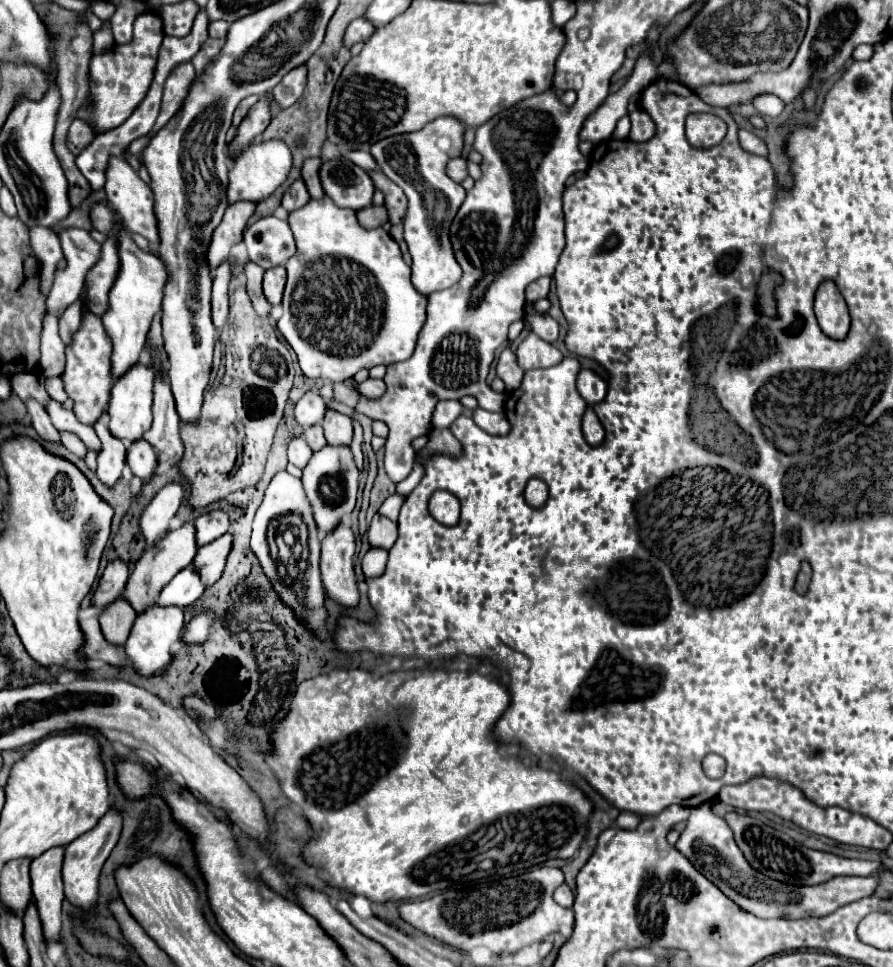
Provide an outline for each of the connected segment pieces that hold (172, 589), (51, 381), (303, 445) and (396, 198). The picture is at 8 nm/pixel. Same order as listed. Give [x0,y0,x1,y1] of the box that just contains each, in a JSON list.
[[158,566,204,608],[46,376,68,402],[288,436,312,468],[368,170,406,224]]

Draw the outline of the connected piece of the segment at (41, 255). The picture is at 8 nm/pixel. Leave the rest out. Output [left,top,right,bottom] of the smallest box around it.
[28,226,64,296]

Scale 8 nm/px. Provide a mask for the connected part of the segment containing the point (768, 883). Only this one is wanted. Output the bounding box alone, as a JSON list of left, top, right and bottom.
[676,804,876,918]

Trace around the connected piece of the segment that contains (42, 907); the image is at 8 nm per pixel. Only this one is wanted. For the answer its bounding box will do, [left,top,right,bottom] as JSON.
[30,848,64,940]

